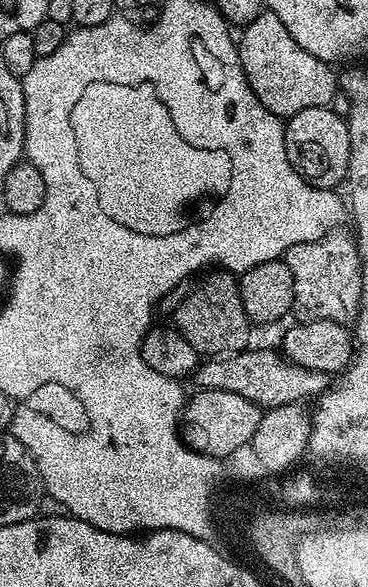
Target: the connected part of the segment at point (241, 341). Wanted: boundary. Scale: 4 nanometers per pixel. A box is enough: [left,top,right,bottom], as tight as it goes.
[171,269,251,357]

